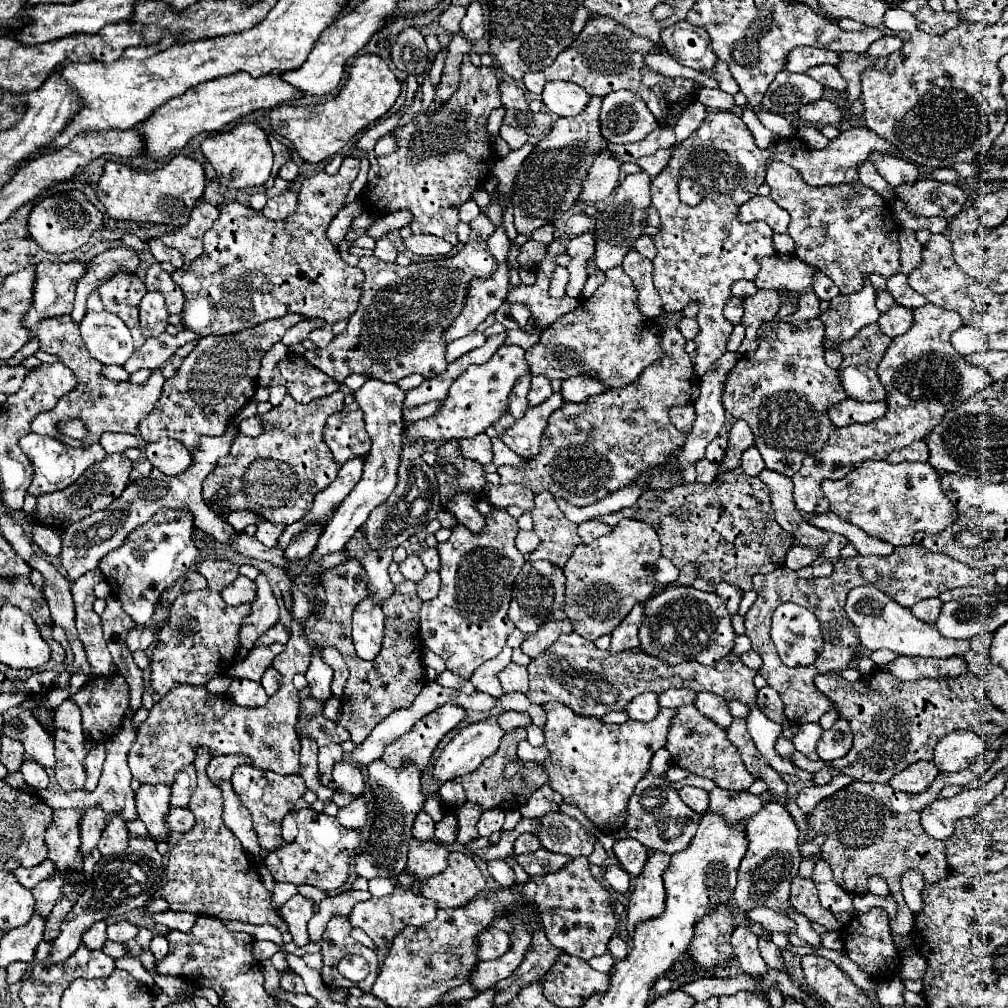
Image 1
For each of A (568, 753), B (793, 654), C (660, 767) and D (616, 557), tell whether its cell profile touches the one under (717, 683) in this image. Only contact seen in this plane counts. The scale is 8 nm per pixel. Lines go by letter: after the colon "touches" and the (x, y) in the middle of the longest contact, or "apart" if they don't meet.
A: touches (570, 709)
B: apart
C: apart
D: touches (583, 636)

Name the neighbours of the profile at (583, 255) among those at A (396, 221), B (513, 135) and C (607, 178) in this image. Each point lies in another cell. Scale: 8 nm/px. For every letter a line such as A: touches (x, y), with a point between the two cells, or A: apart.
A: apart
B: apart
C: apart

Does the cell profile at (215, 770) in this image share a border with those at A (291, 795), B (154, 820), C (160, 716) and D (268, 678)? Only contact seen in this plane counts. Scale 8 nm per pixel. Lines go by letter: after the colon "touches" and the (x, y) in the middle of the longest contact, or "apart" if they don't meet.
A: touches (237, 766)
B: apart
C: touches (235, 754)
D: apart

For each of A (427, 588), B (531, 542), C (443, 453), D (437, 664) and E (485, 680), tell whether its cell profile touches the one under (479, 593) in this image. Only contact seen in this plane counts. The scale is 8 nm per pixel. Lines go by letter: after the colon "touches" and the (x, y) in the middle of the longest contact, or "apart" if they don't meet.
A: touches (438, 590)
B: touches (517, 548)
C: touches (471, 529)
D: touches (438, 655)
E: touches (486, 660)

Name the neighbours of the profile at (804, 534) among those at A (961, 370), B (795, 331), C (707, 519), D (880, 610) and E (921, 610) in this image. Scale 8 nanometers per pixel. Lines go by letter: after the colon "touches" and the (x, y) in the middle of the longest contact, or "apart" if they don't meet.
A: touches (793, 495)
B: touches (778, 472)
C: touches (771, 507)
D: apart
E: apart

